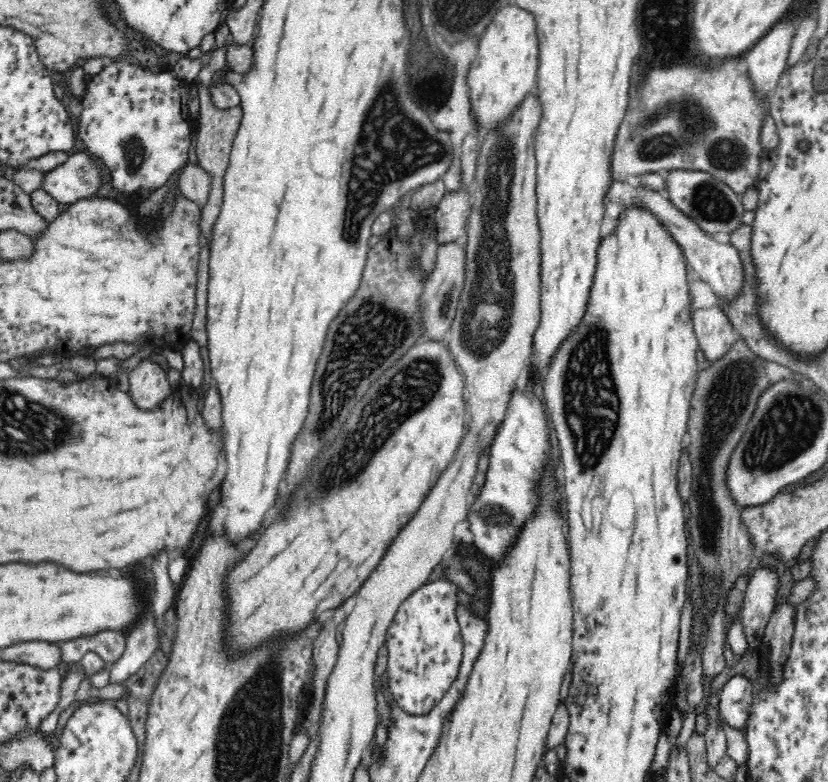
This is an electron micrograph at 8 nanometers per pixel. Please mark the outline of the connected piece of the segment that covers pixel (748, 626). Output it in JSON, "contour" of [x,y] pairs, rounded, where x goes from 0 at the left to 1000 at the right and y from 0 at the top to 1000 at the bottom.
{"contour":[[[917,725],[905,742],[894,793],[905,831],[915,826],[920,818],[926,795],[938,772],[941,742],[941,731]]]}

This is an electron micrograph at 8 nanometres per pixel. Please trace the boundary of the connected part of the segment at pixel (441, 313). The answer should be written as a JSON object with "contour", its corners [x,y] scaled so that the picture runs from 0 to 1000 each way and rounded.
{"contour":[[[562,307],[534,311],[528,315],[528,332],[523,347],[517,352],[508,379],[512,393],[511,413],[518,432],[522,436],[534,436],[539,425],[546,417],[556,394],[556,382],[560,371],[563,321]]]}

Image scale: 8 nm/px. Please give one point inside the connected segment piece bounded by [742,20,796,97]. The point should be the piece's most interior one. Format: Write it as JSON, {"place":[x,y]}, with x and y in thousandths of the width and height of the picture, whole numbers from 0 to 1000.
{"place":[924,79]}

